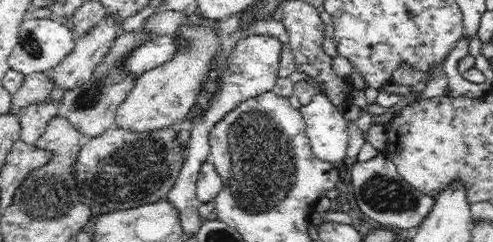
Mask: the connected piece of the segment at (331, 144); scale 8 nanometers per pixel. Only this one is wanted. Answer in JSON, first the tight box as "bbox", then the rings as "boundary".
{"bbox":[299,94,349,165],"boundary":[[[323,94],[313,96],[311,102],[301,105],[299,111],[306,124],[306,136],[314,157],[342,165],[347,158],[349,138],[343,112]]]}

